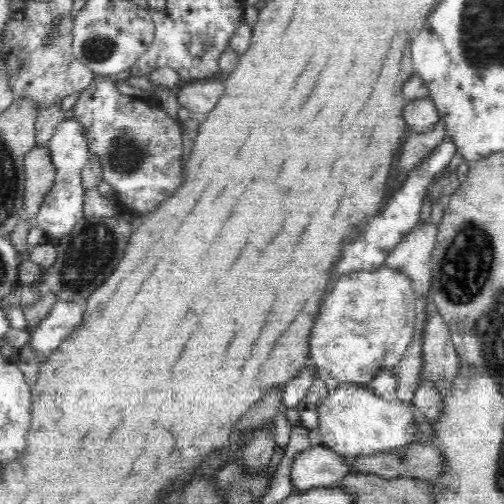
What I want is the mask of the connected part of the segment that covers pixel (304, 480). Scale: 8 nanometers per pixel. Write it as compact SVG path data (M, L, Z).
M318 443L300 452L292 462L290 480L296 492L336 487L338 480L357 470L328 446Z

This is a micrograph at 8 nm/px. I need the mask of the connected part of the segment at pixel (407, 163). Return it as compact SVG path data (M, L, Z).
M440 121L422 134L408 131L406 144L404 144L400 160L398 160L398 168L408 172L413 171L446 137L446 127Z

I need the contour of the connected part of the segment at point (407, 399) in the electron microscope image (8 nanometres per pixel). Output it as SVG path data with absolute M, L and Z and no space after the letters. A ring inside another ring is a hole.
M412 340L403 360L392 370L398 379L396 398L404 403L412 404L413 394L420 383L423 358L423 340Z

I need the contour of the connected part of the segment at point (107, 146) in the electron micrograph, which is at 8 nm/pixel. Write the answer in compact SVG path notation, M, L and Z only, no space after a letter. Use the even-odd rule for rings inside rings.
M96 77L85 88L74 104L73 118L85 127L89 139L89 154L100 161L102 178L114 189L112 201L122 205L130 214L146 216L166 200L182 184L182 131L181 125L158 106L150 106L141 99L135 99L118 91L118 84L109 77Z

